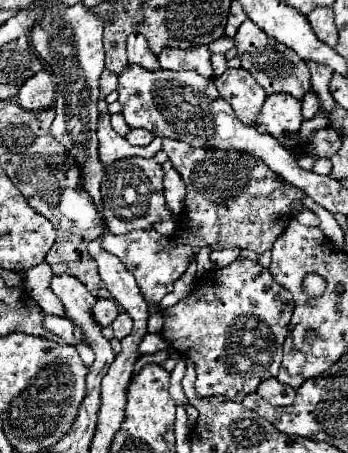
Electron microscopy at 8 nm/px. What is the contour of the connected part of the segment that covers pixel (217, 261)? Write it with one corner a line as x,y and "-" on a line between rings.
230,246
230,248
220,248
220,250
212,250
212,262
214,262
214,266
218,268
224,268
228,262
232,262
238,254
240,254
240,250
242,248
238,248
238,246

